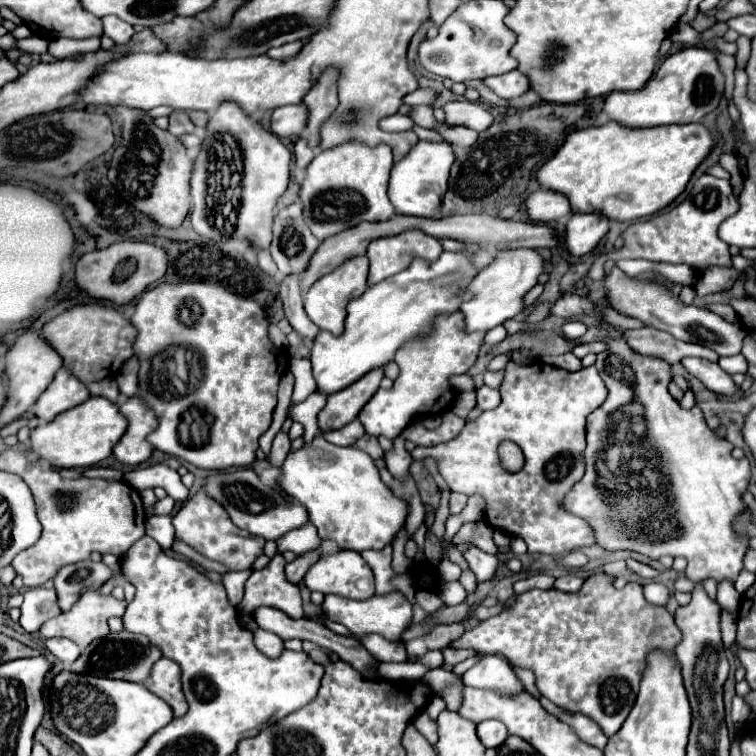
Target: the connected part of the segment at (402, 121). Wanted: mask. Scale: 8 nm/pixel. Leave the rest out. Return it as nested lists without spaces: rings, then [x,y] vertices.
[[[395,114],[393,116],[382,119],[379,127],[384,131],[404,132],[412,130],[414,122],[407,116]]]

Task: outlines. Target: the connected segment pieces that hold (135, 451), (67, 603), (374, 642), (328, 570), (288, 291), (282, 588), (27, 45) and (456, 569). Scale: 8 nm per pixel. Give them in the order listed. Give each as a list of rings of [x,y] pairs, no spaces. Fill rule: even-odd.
[[[131,396],[121,404],[123,416],[129,420],[129,426],[123,438],[113,448],[113,456],[123,462],[137,466],[153,454],[153,446],[147,442],[147,434],[157,428],[157,418],[151,406],[141,396]]]
[[[81,560],[77,564],[69,564],[61,568],[55,576],[55,588],[61,610],[71,610],[71,606],[79,600],[79,596],[87,590],[99,590],[107,580],[113,578],[111,568],[103,562]]]
[[[365,634],[359,640],[379,662],[405,662],[407,660],[403,642],[389,642],[379,634]]]
[[[339,550],[335,554],[323,554],[305,574],[303,584],[313,592],[319,590],[323,594],[339,594],[343,598],[353,598],[353,600],[365,600],[375,594],[375,584],[373,584],[373,574],[371,568],[365,564],[365,560],[357,552],[349,550]]]
[[[287,276],[279,286],[279,296],[283,300],[285,318],[291,322],[295,332],[303,336],[305,340],[313,342],[313,338],[319,334],[319,328],[309,320],[309,316],[303,310],[303,298],[299,290],[299,276]]]
[[[275,554],[265,568],[253,570],[245,582],[245,596],[237,606],[239,612],[249,614],[259,606],[277,608],[293,618],[305,616],[299,588],[285,578],[285,558],[281,554]]]
[[[29,36],[25,40],[17,40],[15,48],[27,54],[45,54],[47,52],[47,40],[39,36]]]
[[[446,557],[440,562],[439,571],[445,582],[459,580],[462,573],[461,568]]]

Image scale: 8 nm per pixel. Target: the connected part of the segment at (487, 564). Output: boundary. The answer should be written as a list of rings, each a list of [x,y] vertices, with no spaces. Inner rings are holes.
[[[475,546],[469,548],[463,556],[469,562],[469,568],[475,572],[475,576],[477,576],[479,582],[487,582],[487,580],[493,580],[495,578],[497,564],[499,564],[499,560],[495,556],[485,554],[483,550],[479,550]]]

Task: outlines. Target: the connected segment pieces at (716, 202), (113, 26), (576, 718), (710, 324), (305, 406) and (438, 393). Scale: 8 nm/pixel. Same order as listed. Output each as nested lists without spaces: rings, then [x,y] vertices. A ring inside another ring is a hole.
[[[703,174],[689,190],[687,198],[671,208],[669,212],[665,214],[657,214],[657,216],[651,216],[649,220],[641,220],[641,222],[635,222],[631,224],[625,232],[623,232],[623,238],[625,238],[625,246],[617,252],[617,258],[645,258],[649,262],[667,262],[667,264],[689,264],[697,274],[705,268],[705,266],[713,266],[713,264],[719,264],[719,266],[731,266],[731,254],[729,254],[729,246],[717,236],[717,228],[719,224],[731,214],[735,214],[739,208],[737,204],[737,198],[733,196],[733,188],[729,184],[729,180],[719,180],[715,176],[709,176],[709,174]]]
[[[105,16],[103,18],[103,26],[105,26],[105,36],[109,36],[115,44],[127,44],[131,40],[131,36],[135,34],[133,26],[119,20],[117,16]]]
[[[543,696],[539,698],[539,702],[541,702],[541,706],[543,706],[547,712],[551,712],[551,714],[557,716],[559,720],[563,720],[563,722],[567,722],[571,728],[575,728],[575,732],[577,732],[577,736],[581,736],[581,740],[585,740],[587,744],[597,746],[599,750],[605,748],[607,736],[603,734],[603,730],[601,730],[589,716],[583,716],[581,712],[567,712],[567,710],[555,706],[551,700],[547,700],[547,698],[543,698]]]
[[[617,266],[605,276],[605,298],[607,298],[609,306],[615,308],[617,312],[621,312],[629,318],[637,318],[645,326],[665,330],[665,332],[673,334],[677,340],[709,346],[719,356],[733,356],[735,350],[739,352],[741,342],[747,334],[747,330],[741,322],[731,324],[705,308],[687,306],[679,300],[677,294],[671,292],[669,286],[665,286],[657,280],[635,280],[635,278],[627,276],[625,272],[621,272]]]
[[[315,390],[307,400],[293,406],[293,410],[291,410],[293,421],[297,421],[304,426],[303,440],[305,443],[311,442],[313,436],[319,432],[317,414],[325,406],[325,402],[327,402],[327,394],[321,394],[319,390]]]
[[[461,312],[453,316],[441,316],[437,320],[437,332],[427,336],[425,340],[413,340],[413,344],[401,348],[397,352],[395,362],[401,368],[399,378],[393,382],[391,390],[377,390],[377,394],[365,404],[359,414],[367,434],[371,436],[387,436],[395,438],[399,432],[411,424],[413,418],[425,416],[433,410],[433,414],[443,414],[453,408],[457,392],[451,386],[449,378],[455,374],[465,374],[477,360],[479,350],[483,346],[485,332],[467,332],[465,320]]]

